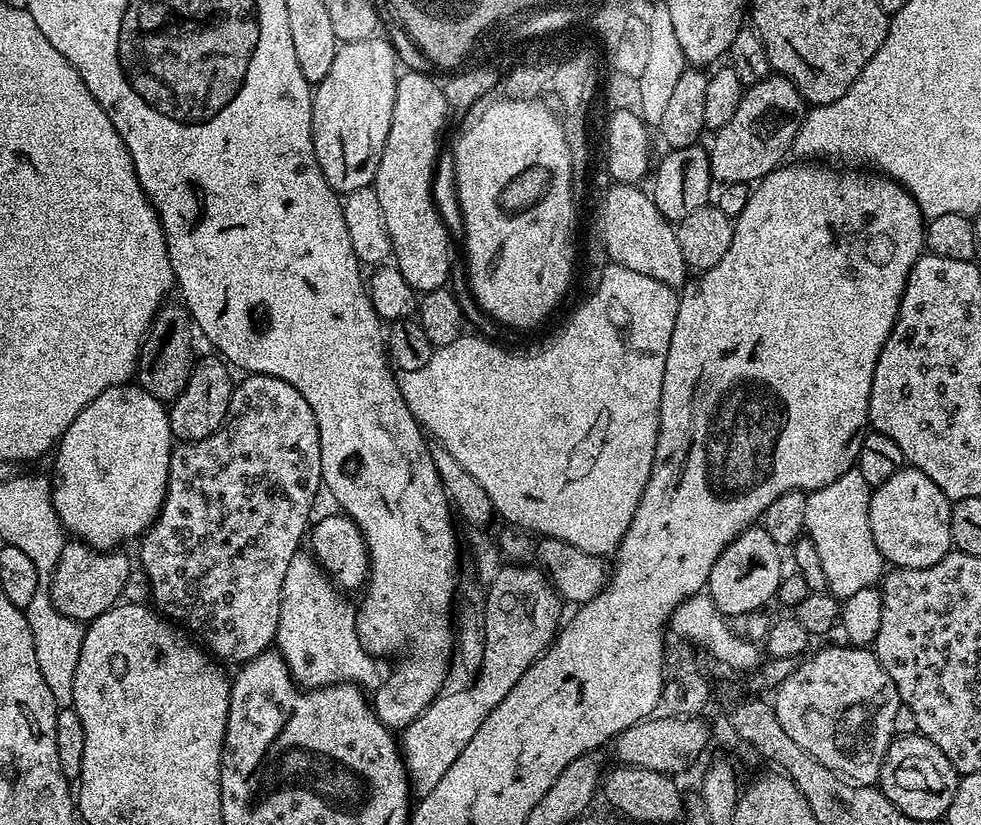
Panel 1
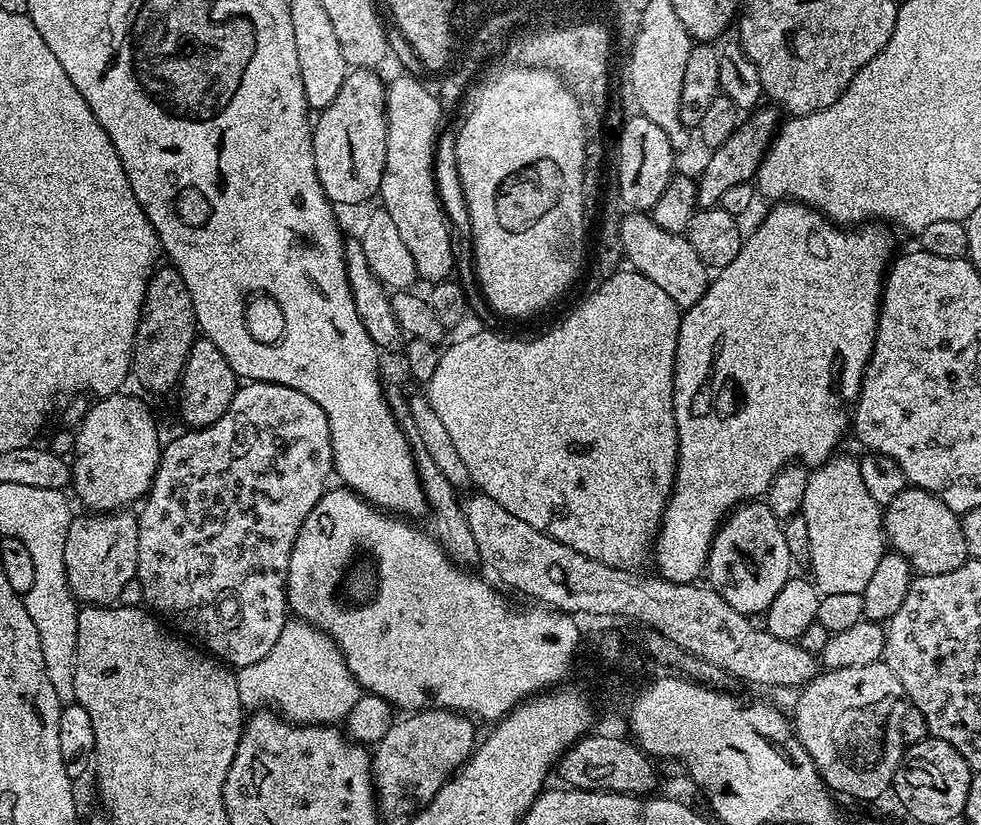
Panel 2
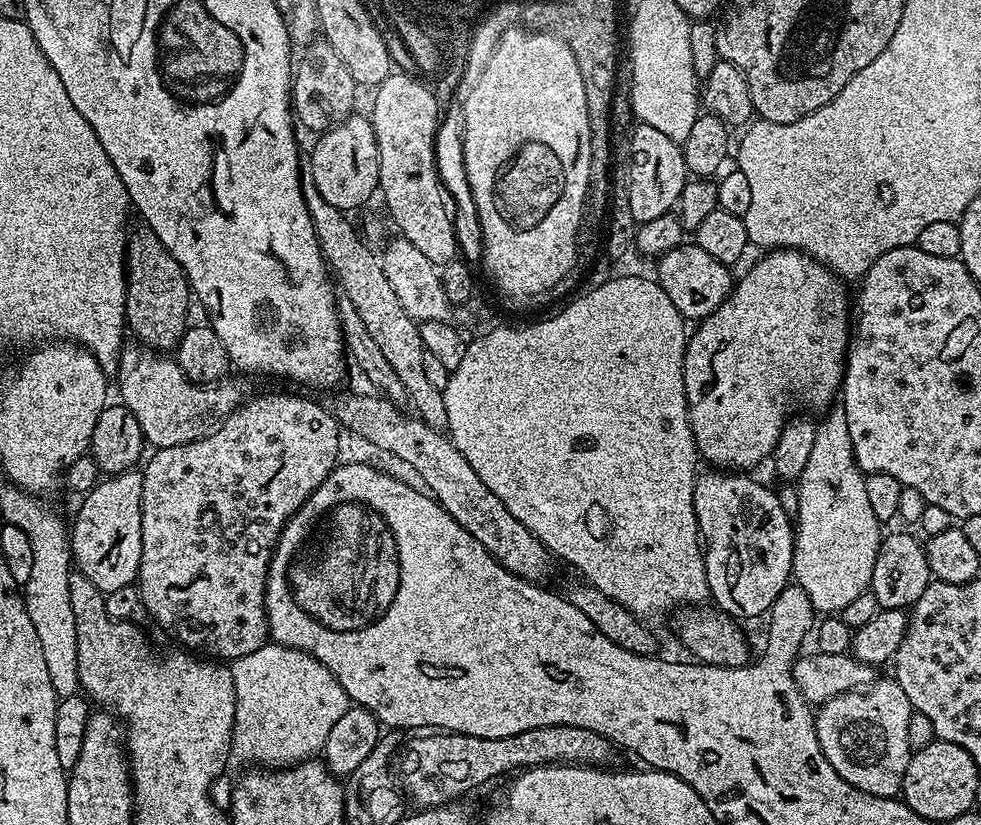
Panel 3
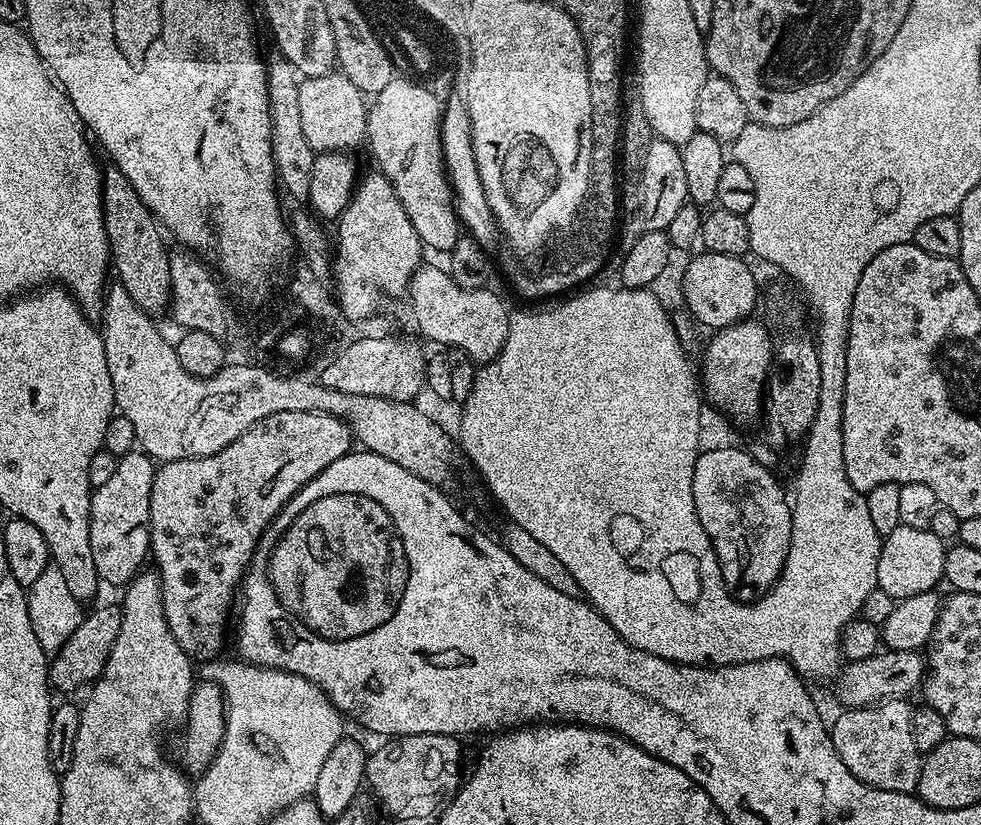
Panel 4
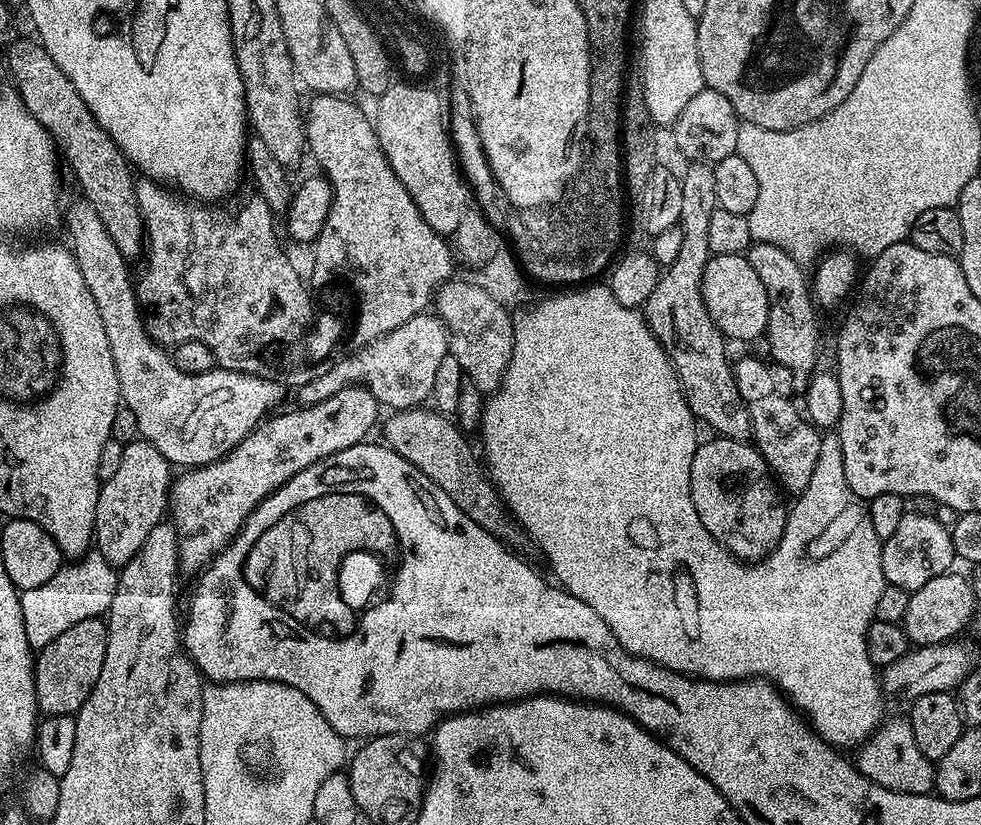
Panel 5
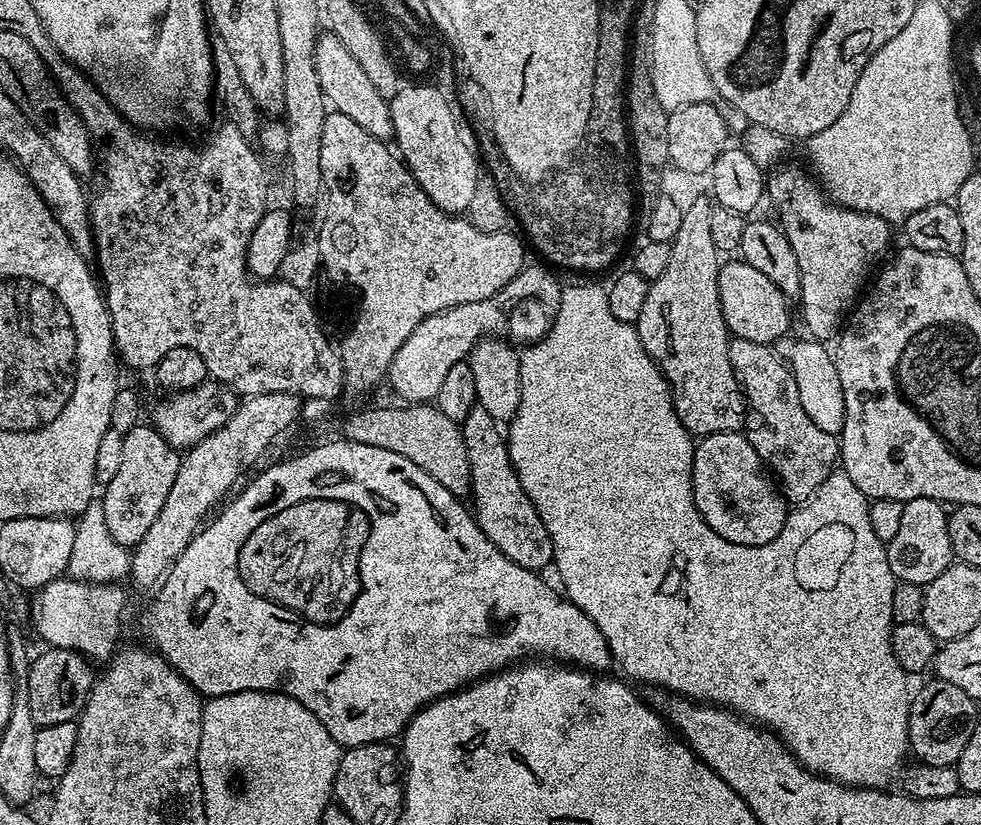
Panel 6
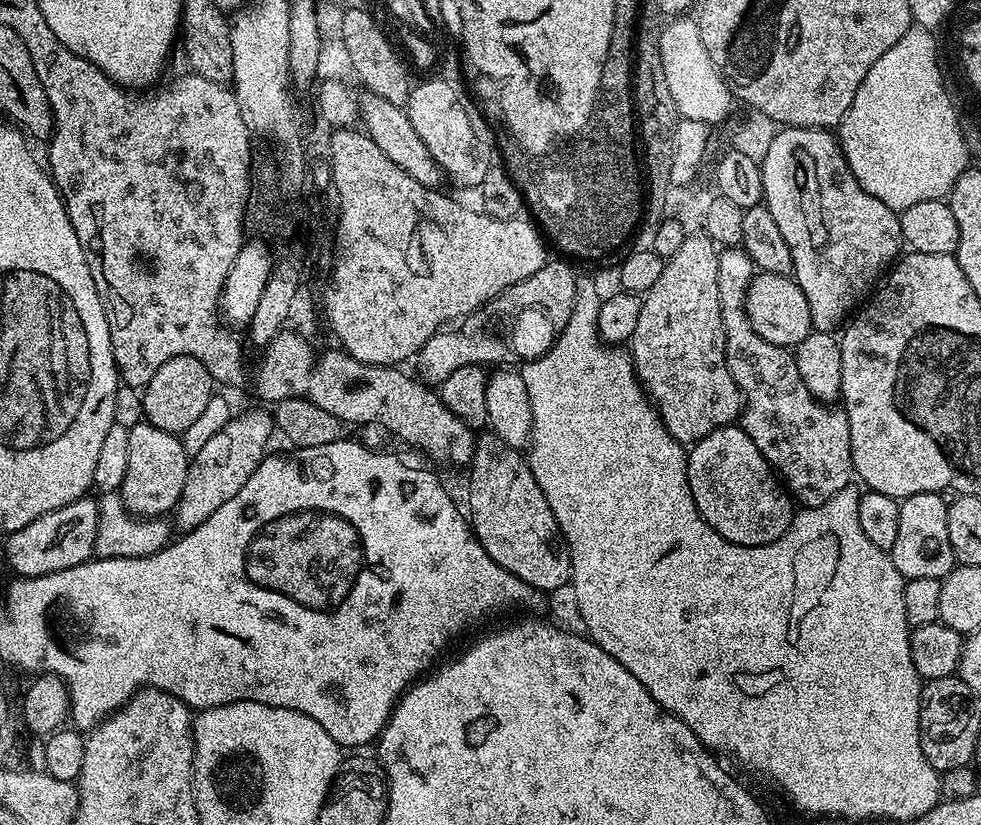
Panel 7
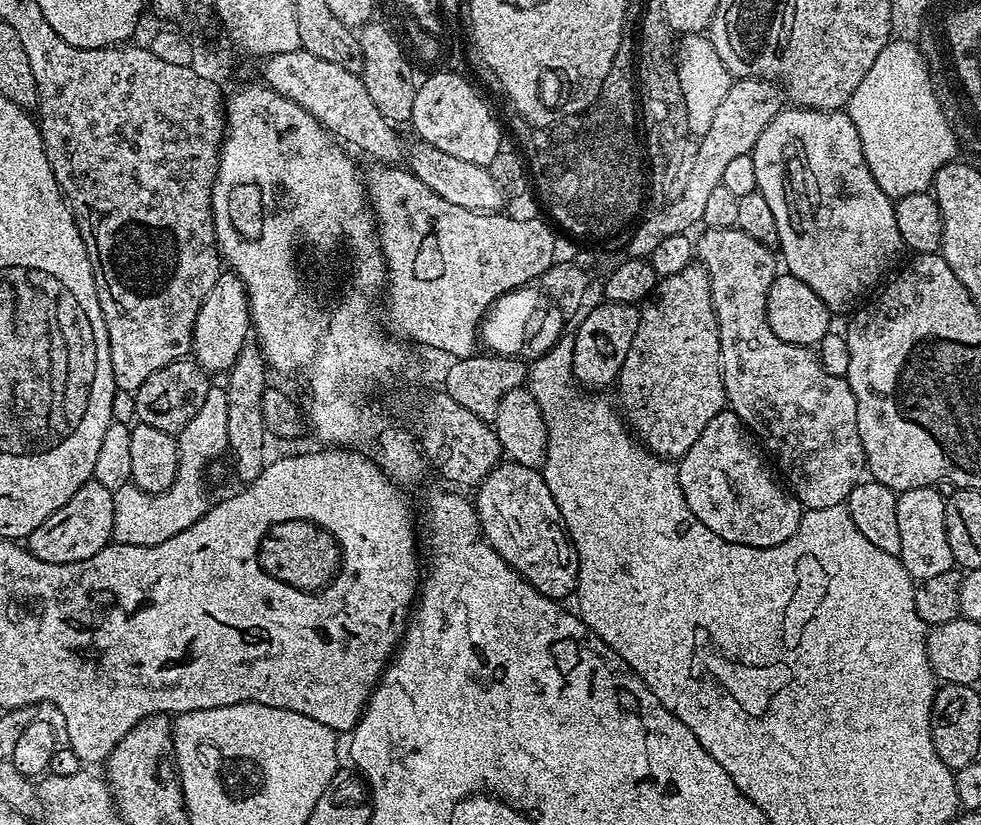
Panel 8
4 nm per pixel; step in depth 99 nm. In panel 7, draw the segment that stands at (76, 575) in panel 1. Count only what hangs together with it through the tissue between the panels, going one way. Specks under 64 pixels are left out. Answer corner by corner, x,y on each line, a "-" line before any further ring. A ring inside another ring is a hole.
141,422
128,429
130,434
130,459
126,462
126,478
122,478
119,494
133,516
164,518
180,501
182,486
186,486
186,474
190,453
177,433
158,430
158,426

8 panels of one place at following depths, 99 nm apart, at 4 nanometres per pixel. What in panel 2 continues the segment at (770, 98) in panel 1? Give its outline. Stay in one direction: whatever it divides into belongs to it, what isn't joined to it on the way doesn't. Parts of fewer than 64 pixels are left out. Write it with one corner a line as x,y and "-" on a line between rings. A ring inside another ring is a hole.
772,106
767,107
753,111
749,115
753,116
745,124
743,121
737,126
734,134
730,134
730,138
726,138
726,142
722,142
722,146
711,149
709,156
712,157
705,162
704,173
698,176
696,202
700,208
717,207
722,194
726,194
726,190
730,190
730,186
749,183
755,177
757,170
760,169
760,163
768,153
768,147
772,145
772,137
778,131
777,109

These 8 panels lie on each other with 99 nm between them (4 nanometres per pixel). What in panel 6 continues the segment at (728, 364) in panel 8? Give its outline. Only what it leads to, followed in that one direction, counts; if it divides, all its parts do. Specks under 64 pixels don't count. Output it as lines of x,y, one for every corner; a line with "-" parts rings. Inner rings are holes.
735,338
728,341
732,369
744,389
746,435
750,446
754,446
758,458
778,481
784,499
789,505
799,506
814,495
837,467
840,445
835,435
818,430
810,422
802,410
797,383
789,365
772,351
769,345
758,342

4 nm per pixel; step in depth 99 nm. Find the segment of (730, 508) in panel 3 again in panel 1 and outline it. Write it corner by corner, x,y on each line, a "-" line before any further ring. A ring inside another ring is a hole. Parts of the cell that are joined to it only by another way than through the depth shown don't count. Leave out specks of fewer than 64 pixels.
763,526
747,528
742,535
734,538
734,542
730,542
730,546
726,546
726,550
722,550
714,562
706,585
707,595
712,597
712,601
729,618
758,611
771,596
773,599
780,591
780,556
782,550
774,538
766,534

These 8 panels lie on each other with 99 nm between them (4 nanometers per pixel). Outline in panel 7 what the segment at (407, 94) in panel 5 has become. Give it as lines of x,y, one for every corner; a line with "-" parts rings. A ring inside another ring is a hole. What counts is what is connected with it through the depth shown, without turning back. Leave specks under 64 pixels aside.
424,80
409,91
406,111
418,138
422,138
445,177
475,189
486,178
486,170
494,166
494,132
488,129
476,100
461,88
448,80

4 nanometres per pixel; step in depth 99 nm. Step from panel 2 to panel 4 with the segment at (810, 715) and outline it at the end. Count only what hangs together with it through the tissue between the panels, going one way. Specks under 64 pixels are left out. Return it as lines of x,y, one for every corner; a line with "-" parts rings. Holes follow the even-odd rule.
907,699
885,700
877,702
867,708
850,708
841,711
841,716
836,721
831,721
830,731
834,750
838,758
862,782
874,786
878,790
890,790
891,792
915,793
920,777
922,753
914,746
914,734
912,733
912,709
913,705

